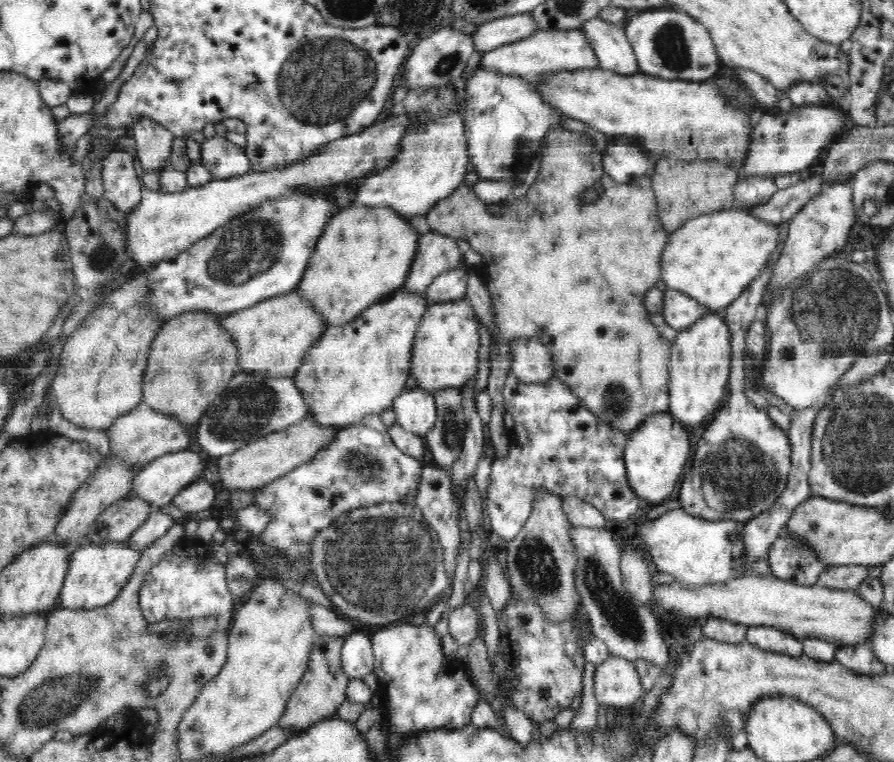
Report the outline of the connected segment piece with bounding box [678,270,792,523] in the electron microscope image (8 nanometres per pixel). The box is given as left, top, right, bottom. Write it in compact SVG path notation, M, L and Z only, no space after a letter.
M764 270L732 306L724 312L724 325L728 326L730 333L730 352L731 352L731 375L728 400L724 403L723 409L704 427L701 432L700 440L696 442L694 450L694 460L692 469L684 474L684 480L678 490L678 500L681 508L688 514L707 521L738 521L746 523L760 513L766 512L775 504L776 499L784 492L787 486L788 473L791 470L791 442L789 436L768 416L768 411L758 409L744 392L744 354L748 354L747 341L748 329L754 321L756 308L762 301L764 286L769 283L771 274Z

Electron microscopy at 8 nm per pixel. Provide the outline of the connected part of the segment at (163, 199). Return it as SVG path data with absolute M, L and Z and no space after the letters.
M403 111L388 117L385 122L374 124L362 133L324 144L318 156L297 160L291 166L263 172L251 171L236 177L212 179L197 187L186 187L178 192L150 190L142 186L142 201L133 213L125 216L125 256L134 264L134 271L144 270L154 262L173 259L192 244L212 236L216 228L222 228L238 213L248 212L261 202L281 197L288 190L310 190L318 184L318 190L328 190L346 180L374 172L376 166L388 166L386 158L394 158L400 150L400 142L414 121Z

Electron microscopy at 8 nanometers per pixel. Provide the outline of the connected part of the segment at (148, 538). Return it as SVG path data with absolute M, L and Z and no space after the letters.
M154 508L150 516L132 533L128 543L142 552L154 540L166 534L175 525L174 520L170 514Z

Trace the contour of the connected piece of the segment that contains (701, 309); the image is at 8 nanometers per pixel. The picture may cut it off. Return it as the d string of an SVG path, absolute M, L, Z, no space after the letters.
M666 289L663 291L661 316L666 324L676 329L690 329L700 317L707 316L712 310L700 304L695 298L683 292Z

